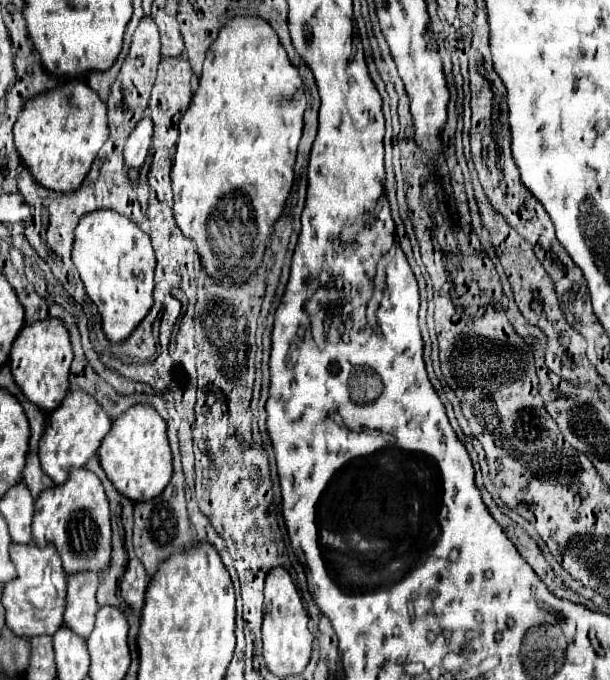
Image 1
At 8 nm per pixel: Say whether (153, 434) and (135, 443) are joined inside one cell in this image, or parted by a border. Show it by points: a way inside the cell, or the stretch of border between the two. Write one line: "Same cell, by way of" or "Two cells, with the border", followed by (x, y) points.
Same cell, by way of (146, 441)

